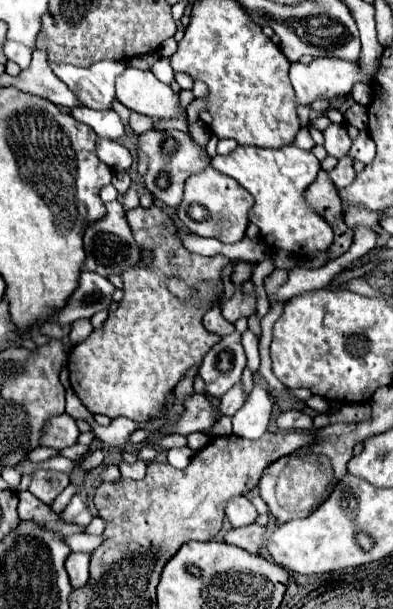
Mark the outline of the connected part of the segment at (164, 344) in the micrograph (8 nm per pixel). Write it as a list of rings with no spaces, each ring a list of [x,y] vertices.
[[[136,207],[126,213],[128,215],[128,225],[134,233],[134,239],[138,247],[142,249],[142,259],[126,269],[122,273],[124,281],[124,297],[118,303],[118,309],[108,315],[104,325],[96,331],[90,333],[90,337],[84,343],[78,343],[72,347],[68,355],[68,371],[70,371],[70,383],[78,399],[86,405],[90,413],[100,413],[108,415],[110,419],[116,417],[128,417],[132,421],[148,421],[156,417],[162,407],[166,405],[168,395],[174,391],[174,387],[188,375],[192,367],[200,367],[204,361],[204,355],[210,351],[214,343],[218,343],[218,335],[208,333],[202,327],[202,315],[210,307],[194,307],[190,303],[184,303],[176,295],[172,295],[166,287],[166,281],[176,277],[182,279],[186,285],[198,285],[198,283],[212,283],[216,287],[222,287],[222,269],[232,265],[230,259],[222,255],[214,257],[202,257],[196,253],[190,253],[180,237],[178,237],[178,227],[174,221],[168,217],[168,213],[162,207]]]

